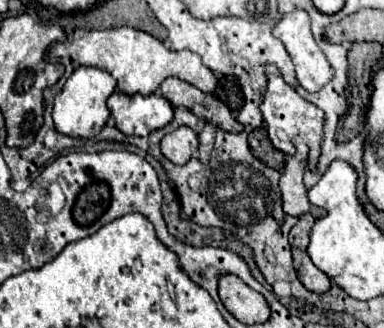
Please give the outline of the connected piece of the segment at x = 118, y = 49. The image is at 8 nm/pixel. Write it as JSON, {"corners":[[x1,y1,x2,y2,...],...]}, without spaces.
{"corners":[[120,26,110,30,90,30,90,32,85,29,77,31,80,31,80,37,72,42,57,43,52,46,48,57,50,59,68,57,82,66,96,66,96,68,108,70,118,80,118,90,124,94,138,94,138,92,154,94,164,82,164,78,168,76,180,78,204,92,214,92,218,86,214,72,202,64,198,54,190,50,180,50,180,52,168,50,166,40,162,41,162,44,158,38,154,38,148,32,142,32,130,26]]}

